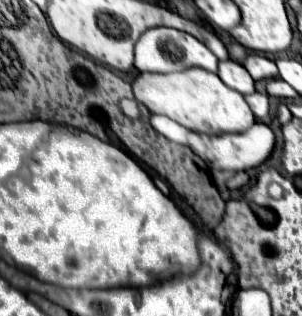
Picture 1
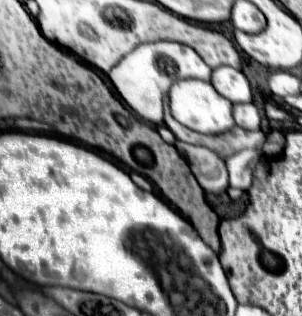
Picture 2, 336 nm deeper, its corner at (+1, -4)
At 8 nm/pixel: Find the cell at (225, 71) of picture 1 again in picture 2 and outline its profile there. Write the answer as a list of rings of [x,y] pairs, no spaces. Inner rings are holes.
[[[218,67],[212,71],[210,83],[214,89],[226,97],[232,103],[250,103],[252,93],[250,93],[250,83],[244,77],[242,71],[232,69],[232,67]]]

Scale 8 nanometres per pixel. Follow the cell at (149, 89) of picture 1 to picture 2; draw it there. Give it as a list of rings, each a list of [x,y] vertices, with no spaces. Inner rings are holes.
[[[200,79],[176,81],[168,95],[170,95],[170,113],[172,113],[172,117],[176,121],[180,121],[182,125],[190,127],[192,131],[216,135],[216,133],[224,133],[230,127],[234,127],[232,103],[228,99],[224,99],[222,95],[218,95],[218,91],[206,81],[200,81]]]

